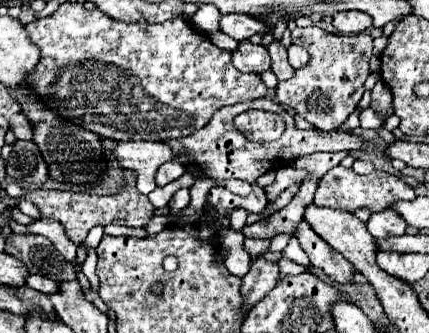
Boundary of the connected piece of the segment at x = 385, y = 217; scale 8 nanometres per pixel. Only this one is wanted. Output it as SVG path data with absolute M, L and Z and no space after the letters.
M384 209L378 213L372 213L372 217L366 223L370 235L374 239L384 239L384 237L392 237L392 235L402 235L406 231L406 225L402 221L402 217L398 217L396 213L392 213L392 209Z

